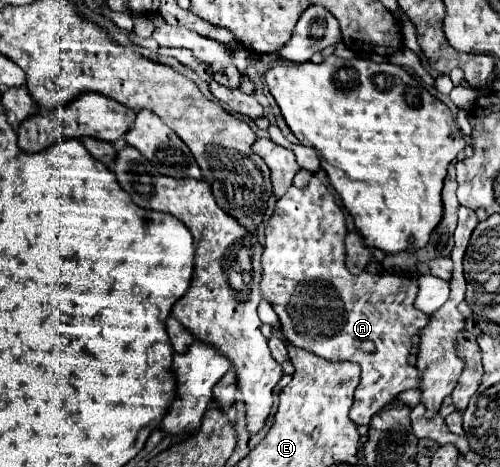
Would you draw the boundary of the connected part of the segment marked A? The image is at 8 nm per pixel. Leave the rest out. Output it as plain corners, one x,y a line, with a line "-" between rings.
312,178
306,188
288,188
284,198
276,202
274,214
266,224
266,246
262,254
260,292
280,316
284,336
298,348
312,350
326,360
350,360
362,366
362,380
354,394
350,418
362,426
396,394
420,386
420,370
408,364
412,336
430,322
430,316
414,306
418,286
414,278
398,274
350,274
346,268
346,224
332,190
320,180

